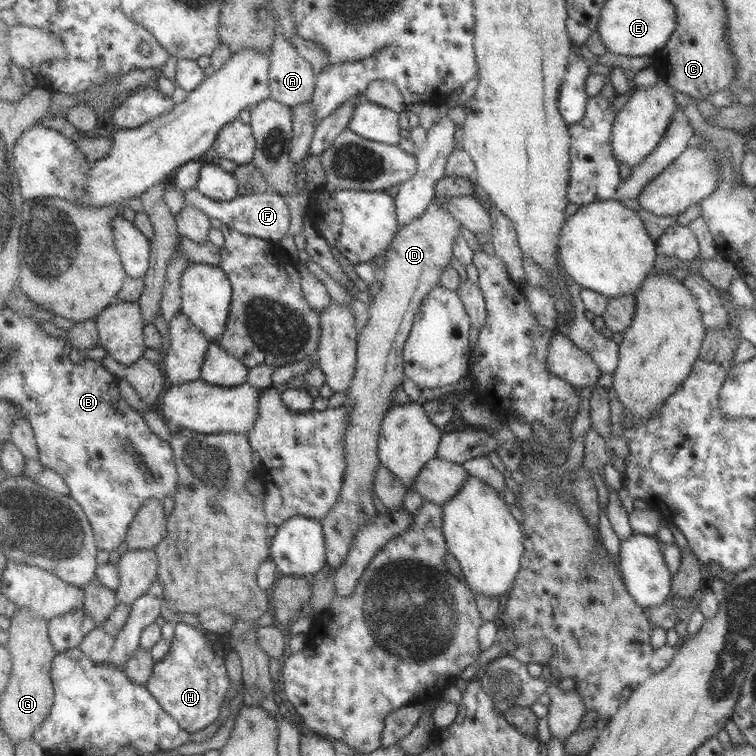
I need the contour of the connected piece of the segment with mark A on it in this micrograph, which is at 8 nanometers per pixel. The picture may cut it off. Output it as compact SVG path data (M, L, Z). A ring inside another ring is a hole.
M279 24L273 46L268 79L272 98L292 107L313 100L318 79L315 68L299 55Z

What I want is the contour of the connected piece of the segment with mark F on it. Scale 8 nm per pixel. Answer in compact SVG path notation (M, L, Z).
M197 187L193 189L183 189L185 204L191 204L199 210L203 210L207 216L217 218L225 225L243 232L249 236L257 236L265 240L272 240L279 243L279 240L285 238L291 226L291 212L287 206L287 200L283 195L277 192L263 192L257 194L248 194L237 196L230 201L215 200L201 192Z

